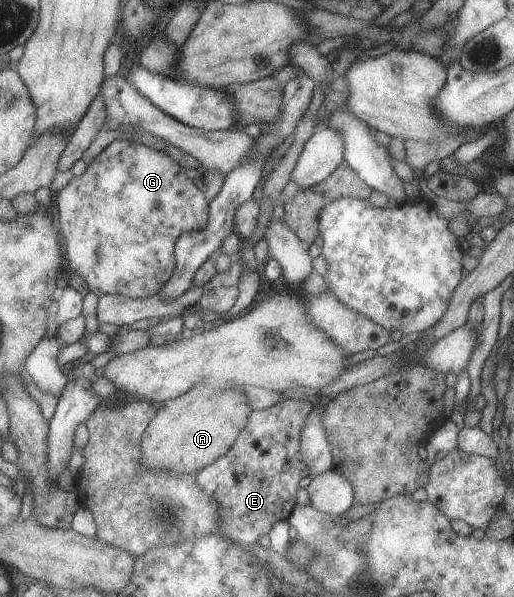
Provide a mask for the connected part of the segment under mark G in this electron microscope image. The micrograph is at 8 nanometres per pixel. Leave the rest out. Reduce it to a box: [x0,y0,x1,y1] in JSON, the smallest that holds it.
[53,139,208,299]

